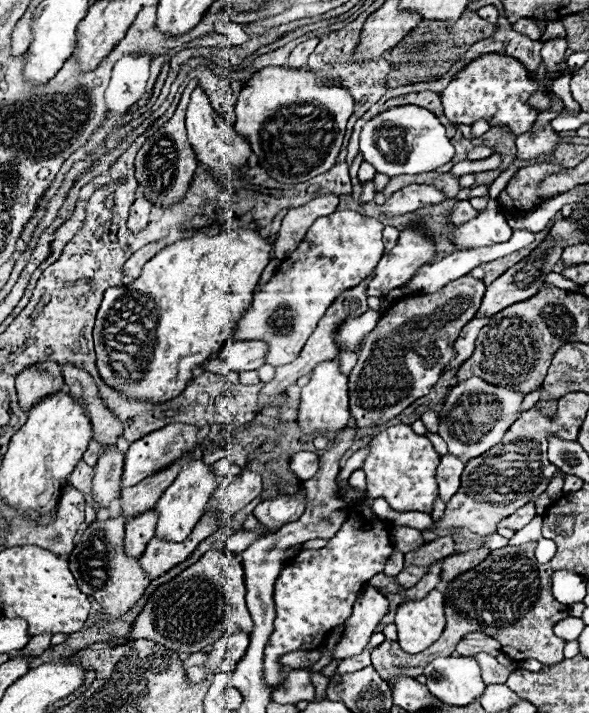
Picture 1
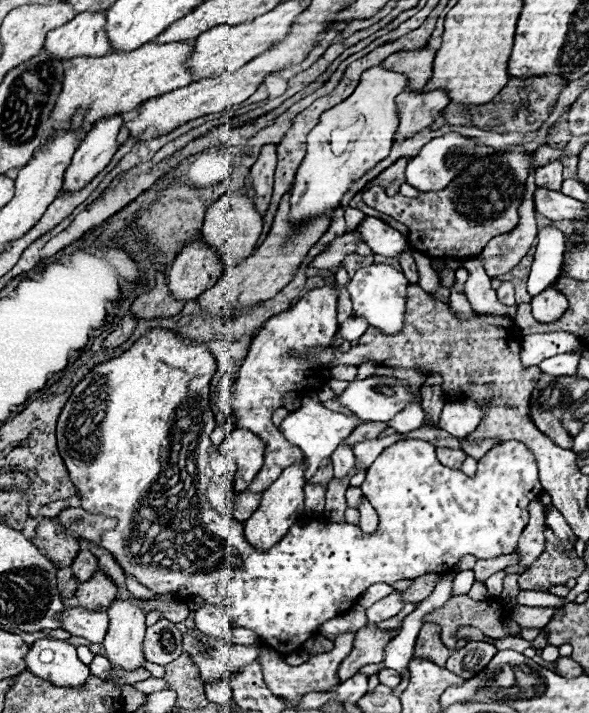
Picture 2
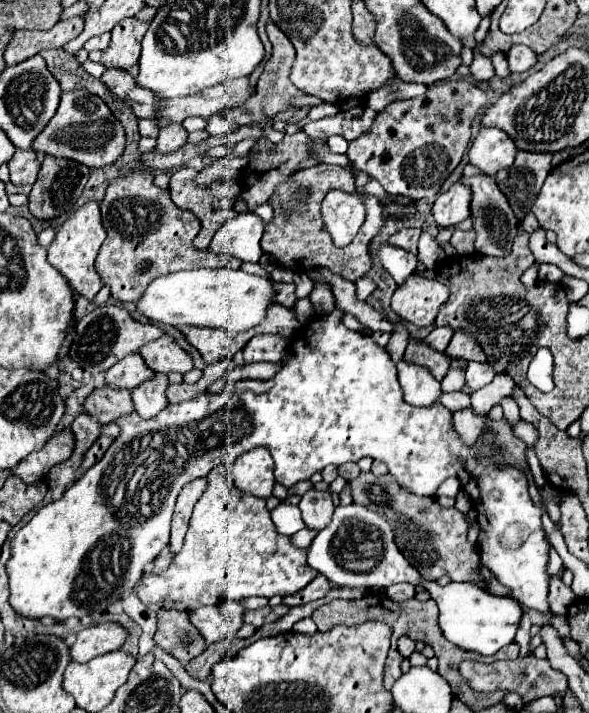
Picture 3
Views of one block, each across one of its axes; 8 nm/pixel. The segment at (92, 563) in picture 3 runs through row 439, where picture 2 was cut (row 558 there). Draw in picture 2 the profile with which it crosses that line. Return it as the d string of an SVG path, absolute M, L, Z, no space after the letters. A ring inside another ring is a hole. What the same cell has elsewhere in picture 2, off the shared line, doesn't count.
M152 328L150 332L146 332L144 336L140 336L124 354L96 364L80 382L78 386L72 390L66 406L62 408L62 414L58 418L58 426L56 426L56 436L58 436L58 448L60 448L60 456L64 458L64 464L70 472L70 480L74 482L76 490L82 496L82 508L92 512L92 514L104 514L104 516L116 516L118 518L118 526L114 530L108 530L106 534L102 534L102 546L106 550L112 552L112 556L120 562L120 566L124 568L124 572L132 574L134 578L138 578L140 584L144 584L148 590L160 594L160 592L176 592L176 596L180 598L188 598L188 596L202 596L206 604L214 604L214 606L222 606L228 614L228 620L234 628L246 628L252 630L258 638L264 638L262 644L272 648L272 650L280 650L280 654L294 654L296 650L300 650L300 646L326 622L332 620L336 616L340 616L342 612L350 610L354 606L354 602L358 600L358 596L372 584L384 582L384 584L394 584L398 580L414 580L422 574L446 574L448 570L452 570L458 560L466 554L474 554L476 558L496 558L502 554L512 554L516 550L518 544L518 536L524 530L524 526L528 524L528 504L530 500L540 498L542 494L542 486L538 480L538 466L534 460L534 454L526 448L526 444L518 442L518 440L506 440L494 448L490 448L480 460L478 460L478 470L474 476L466 476L462 470L454 470L448 468L444 464L438 462L436 458L436 448L430 442L422 442L422 440L400 440L392 446L388 446L374 462L372 466L366 470L366 480L360 486L364 496L370 500L370 504L374 506L374 510L378 512L378 528L372 534L364 534L360 528L356 528L354 524L344 522L332 522L328 518L306 518L302 522L296 522L288 534L274 544L270 550L256 550L252 548L246 538L244 538L244 524L234 520L232 510L228 508L228 496L232 494L232 482L236 476L236 462L230 458L222 458L220 452L212 446L210 442L210 434L216 426L214 422L214 412L210 408L210 382L216 374L216 362L210 354L210 350L206 348L204 342L186 342L184 338L180 338L178 334L174 334L172 330L166 328Z

